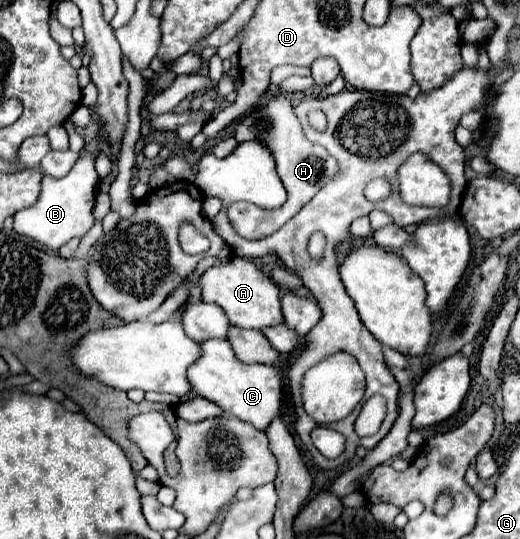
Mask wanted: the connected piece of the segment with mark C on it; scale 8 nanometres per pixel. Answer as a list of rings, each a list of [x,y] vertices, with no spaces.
[[[218,338],[200,342],[200,350],[200,358],[188,368],[188,382],[196,396],[218,404],[226,416],[240,418],[258,430],[264,430],[272,418],[280,416],[282,378],[272,366],[244,364],[236,360],[230,344]]]

